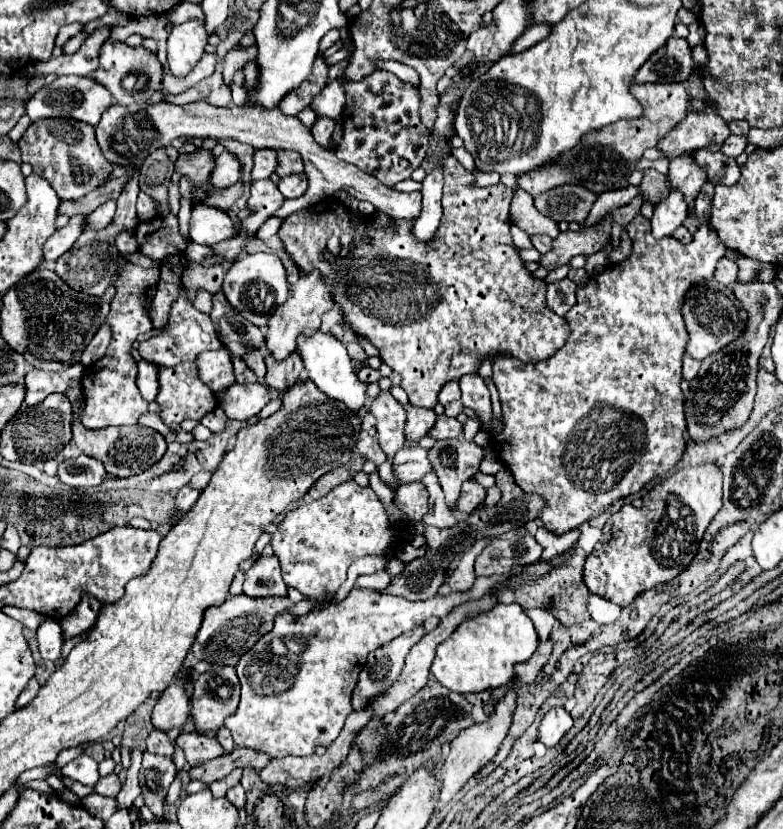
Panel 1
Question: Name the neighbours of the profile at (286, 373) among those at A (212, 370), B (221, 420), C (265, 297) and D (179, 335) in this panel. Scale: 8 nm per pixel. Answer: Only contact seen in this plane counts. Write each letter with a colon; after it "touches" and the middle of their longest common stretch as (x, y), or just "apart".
A: apart
B: apart
C: apart
D: apart

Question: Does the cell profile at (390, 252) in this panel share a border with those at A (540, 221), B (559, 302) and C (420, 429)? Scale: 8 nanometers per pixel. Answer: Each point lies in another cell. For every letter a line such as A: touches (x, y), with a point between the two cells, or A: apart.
A: touches (510, 207)
B: touches (548, 307)
C: touches (421, 407)

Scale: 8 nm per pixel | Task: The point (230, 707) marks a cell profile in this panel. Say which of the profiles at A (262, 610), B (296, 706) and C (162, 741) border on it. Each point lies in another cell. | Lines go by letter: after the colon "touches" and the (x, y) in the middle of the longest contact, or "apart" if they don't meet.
A: touches (224, 665)
B: touches (239, 698)
C: apart

